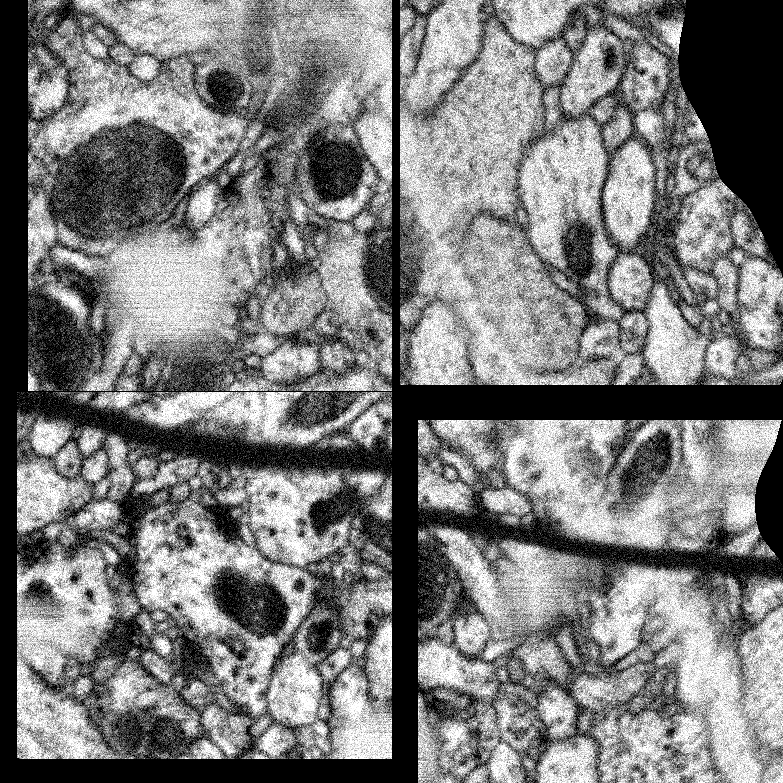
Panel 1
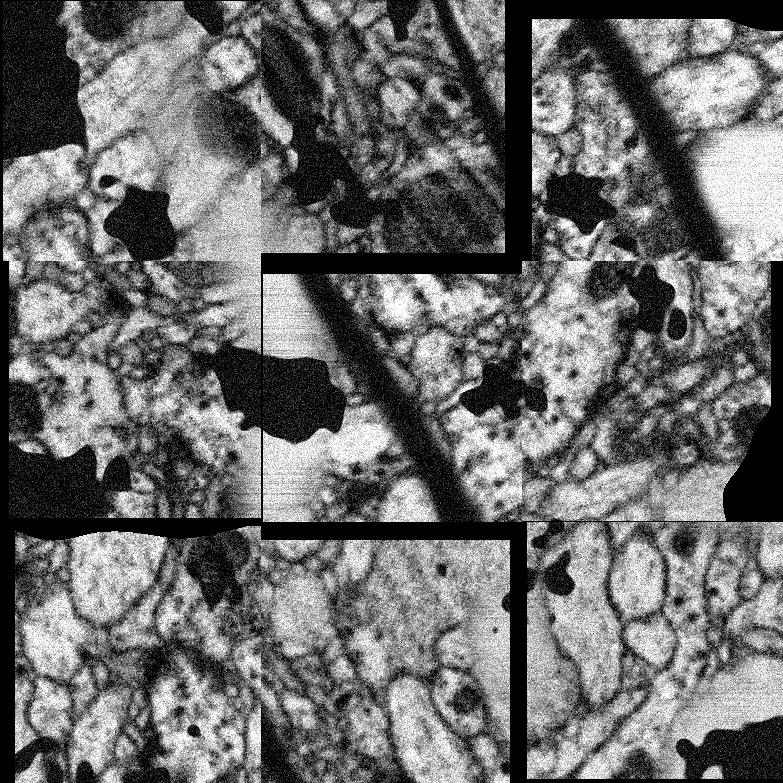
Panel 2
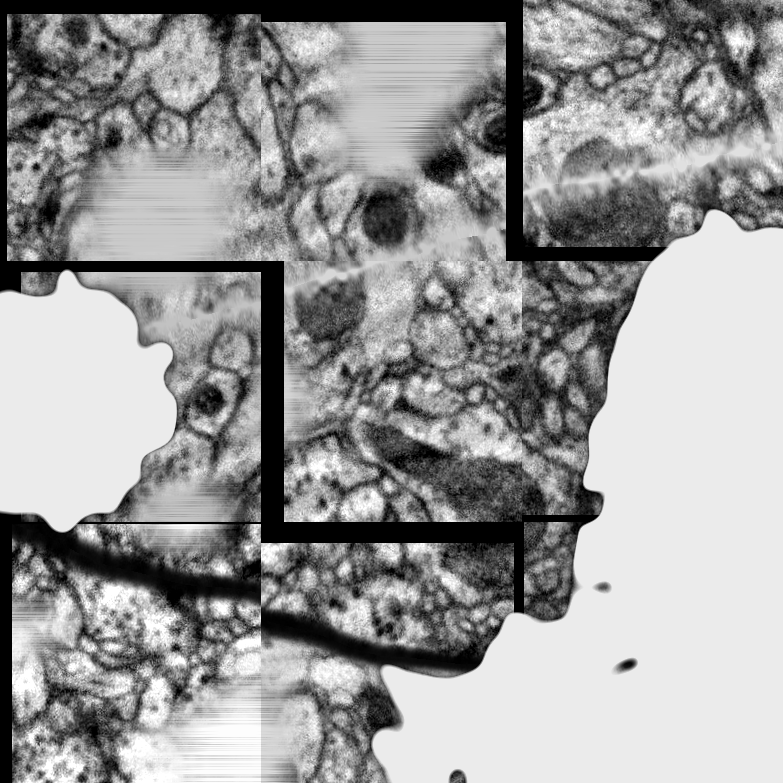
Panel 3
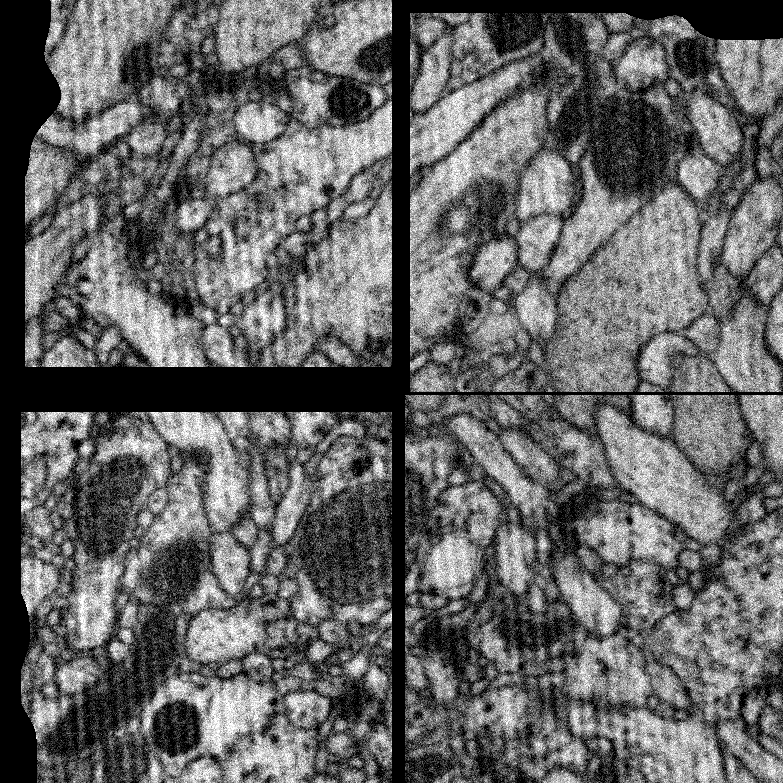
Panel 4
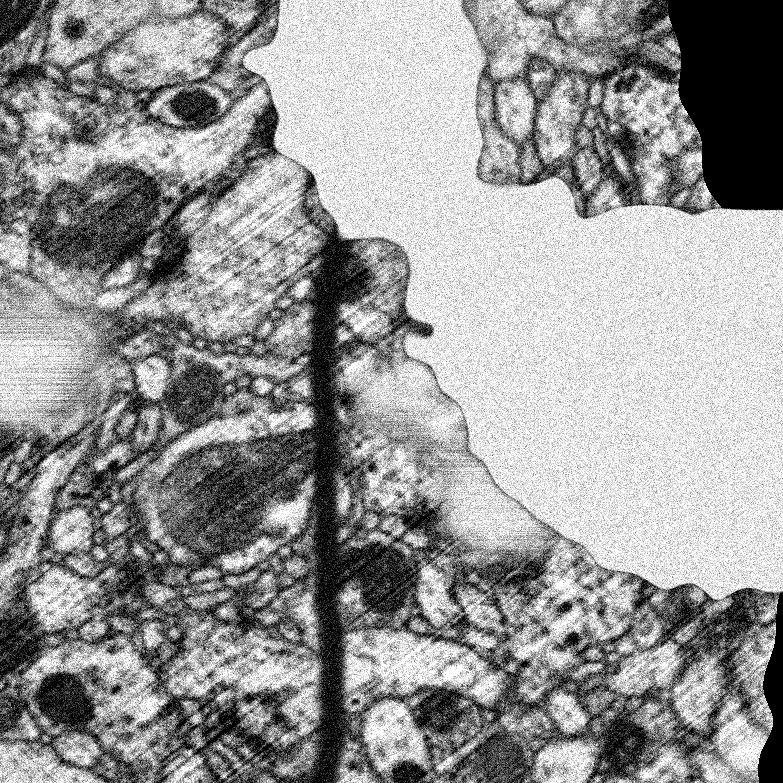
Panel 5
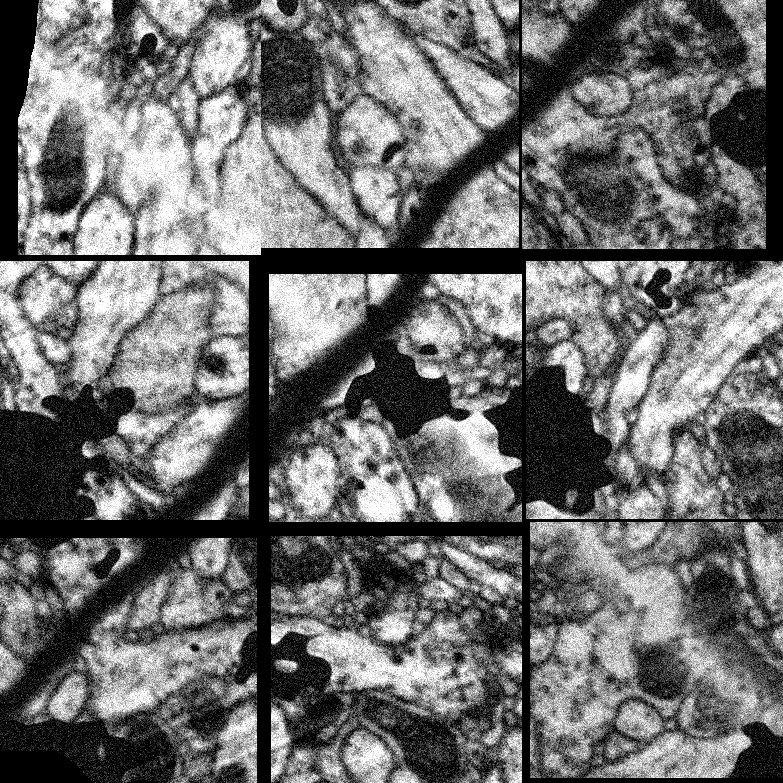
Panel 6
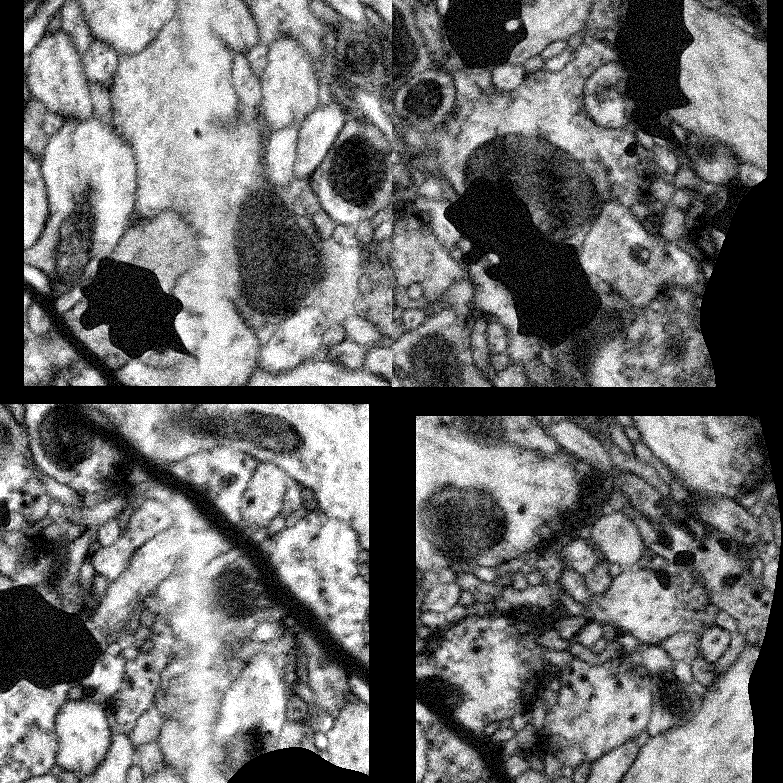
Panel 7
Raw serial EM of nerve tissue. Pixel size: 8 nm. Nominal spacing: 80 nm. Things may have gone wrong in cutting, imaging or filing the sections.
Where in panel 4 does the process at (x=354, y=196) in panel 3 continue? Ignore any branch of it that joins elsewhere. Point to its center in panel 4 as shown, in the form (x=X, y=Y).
(x=538, y=239)

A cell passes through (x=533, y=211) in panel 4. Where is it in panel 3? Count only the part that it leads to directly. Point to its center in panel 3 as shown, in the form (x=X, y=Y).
(x=319, y=149)

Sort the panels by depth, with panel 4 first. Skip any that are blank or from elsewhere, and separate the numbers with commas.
4, 6, 2, 5, 3, 1, 7

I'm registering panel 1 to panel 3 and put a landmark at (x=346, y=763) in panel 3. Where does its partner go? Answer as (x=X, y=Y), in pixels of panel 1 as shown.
(x=346, y=697)

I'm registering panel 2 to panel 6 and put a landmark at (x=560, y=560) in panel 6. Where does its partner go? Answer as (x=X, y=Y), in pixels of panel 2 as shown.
(x=135, y=312)

